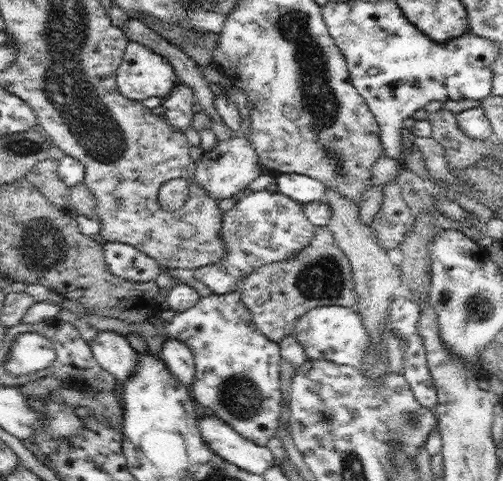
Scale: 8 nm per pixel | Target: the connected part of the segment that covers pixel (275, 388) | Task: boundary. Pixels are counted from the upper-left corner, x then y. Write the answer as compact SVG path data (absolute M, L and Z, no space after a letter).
M241 279L234 286L233 291L217 295L210 295L199 298L193 307L187 311L176 312L174 317L165 323L165 331L169 338L183 340L193 350L193 359L196 372L193 387L190 388L195 404L211 407L214 416L238 431L243 437L258 443L260 446L267 446L269 440L275 436L281 417L281 385L280 347L277 342L271 341L262 331L259 331L257 324L249 308L241 299L241 291L245 286L246 279Z

